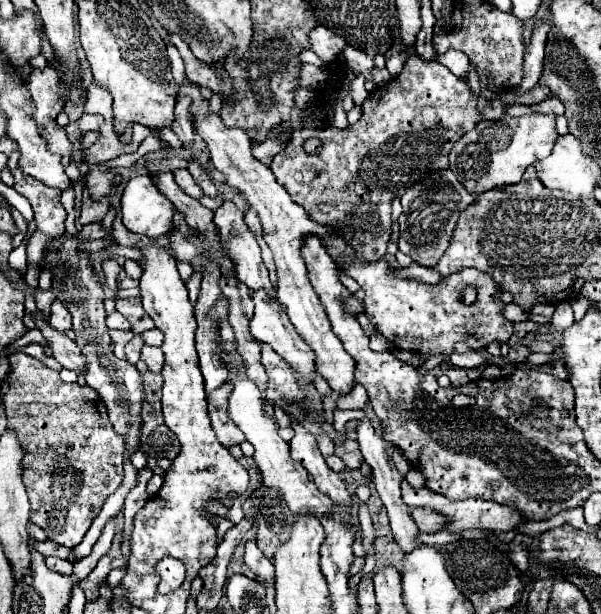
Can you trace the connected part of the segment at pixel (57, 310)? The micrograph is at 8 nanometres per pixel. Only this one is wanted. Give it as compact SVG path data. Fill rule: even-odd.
M54 302L52 304L52 314L50 314L50 324L54 324L54 328L58 328L60 332L66 332L72 322L70 322L70 312L62 302Z

